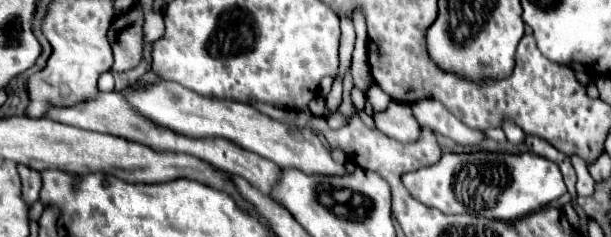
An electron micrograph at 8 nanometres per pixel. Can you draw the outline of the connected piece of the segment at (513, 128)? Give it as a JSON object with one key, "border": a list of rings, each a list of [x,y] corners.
{"border":[[[504,123],[504,125],[502,125],[502,131],[504,131],[506,139],[508,139],[512,145],[522,145],[524,139],[526,139],[526,135],[522,133],[522,129],[520,129],[518,125],[514,125],[514,123]]]}

